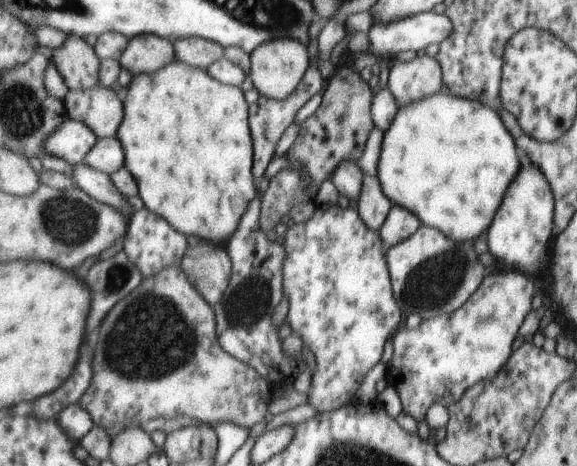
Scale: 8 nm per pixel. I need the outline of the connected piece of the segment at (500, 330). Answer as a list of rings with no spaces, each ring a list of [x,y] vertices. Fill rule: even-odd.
[[[495,269],[460,309],[423,319],[413,329],[400,326],[390,338],[394,351],[385,381],[396,388],[403,412],[422,422],[432,404],[454,404],[470,386],[494,378],[509,362],[512,342],[530,312],[534,290],[528,274]]]

